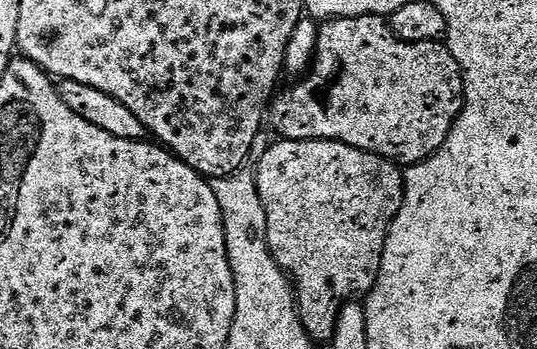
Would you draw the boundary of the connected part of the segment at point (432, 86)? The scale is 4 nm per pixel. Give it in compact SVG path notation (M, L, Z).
M340 16L336 20L325 21L318 29L314 63L310 65L308 71L299 80L302 81L299 84L292 85L283 96L281 93L273 101L272 107L268 112L269 119L271 121L274 119L274 128L279 132L277 135L281 139L339 140L348 146L356 146L365 152L382 156L385 160L392 160L399 166L419 164L421 160L427 160L436 150L440 150L440 146L448 138L456 118L462 112L462 105L466 102L462 67L456 62L456 58L451 54L449 47L437 40L429 40L428 42L408 42L407 40L402 40L395 34L389 23L380 16Z

